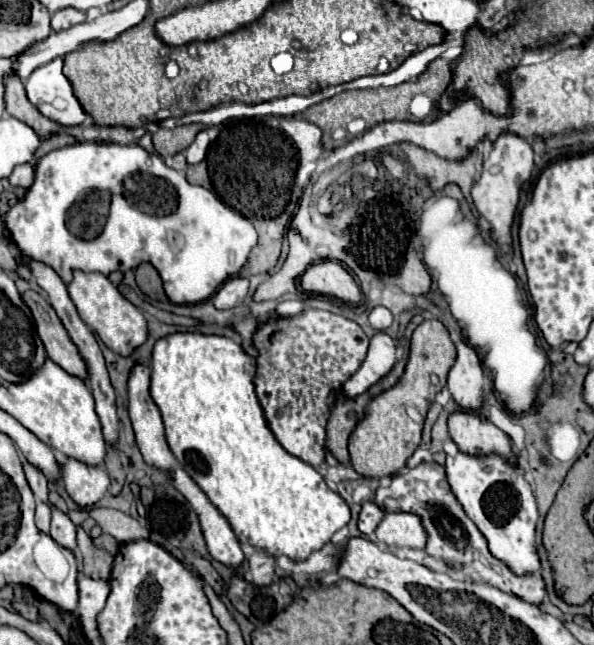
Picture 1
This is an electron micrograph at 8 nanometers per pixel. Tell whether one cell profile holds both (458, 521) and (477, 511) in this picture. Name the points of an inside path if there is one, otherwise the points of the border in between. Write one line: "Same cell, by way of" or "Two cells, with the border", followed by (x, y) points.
Two cells, with the border (448, 482), (451, 492), (457, 498), (457, 502), (463, 507), (465, 514), (473, 520), (479, 532), (485, 536), (489, 550)

